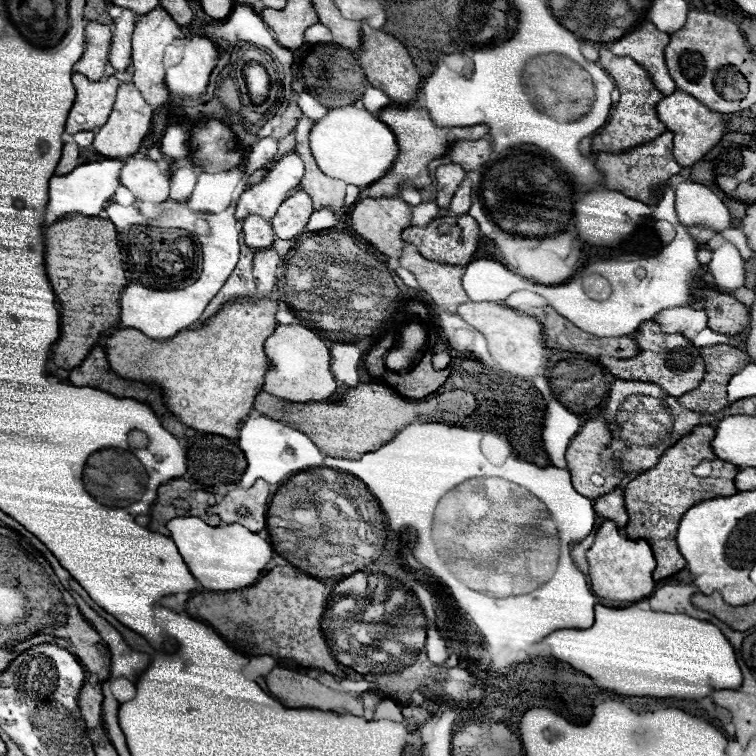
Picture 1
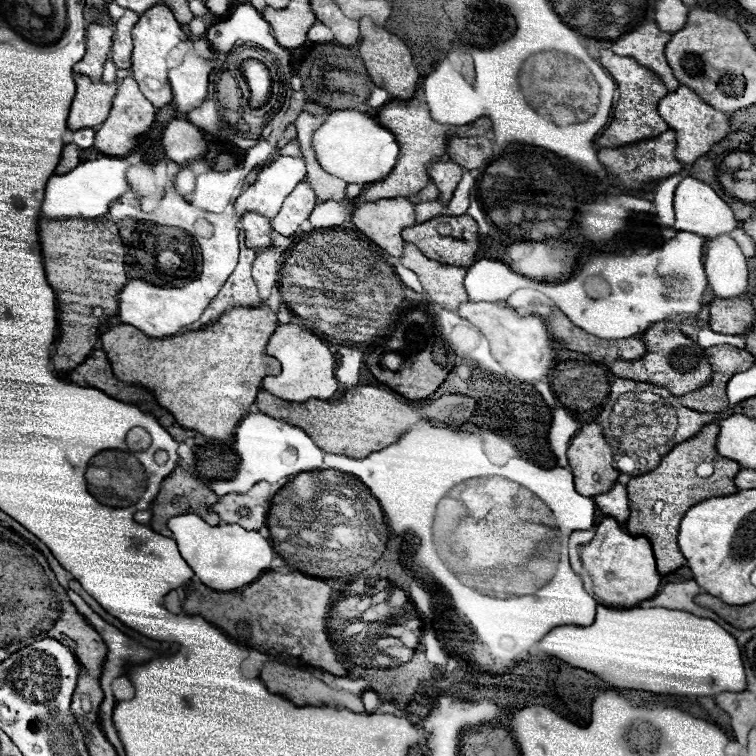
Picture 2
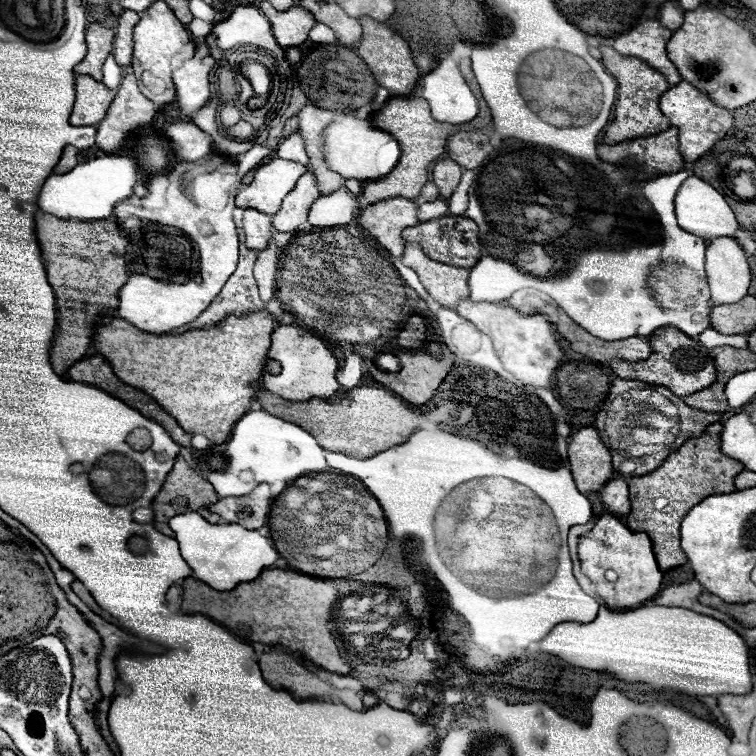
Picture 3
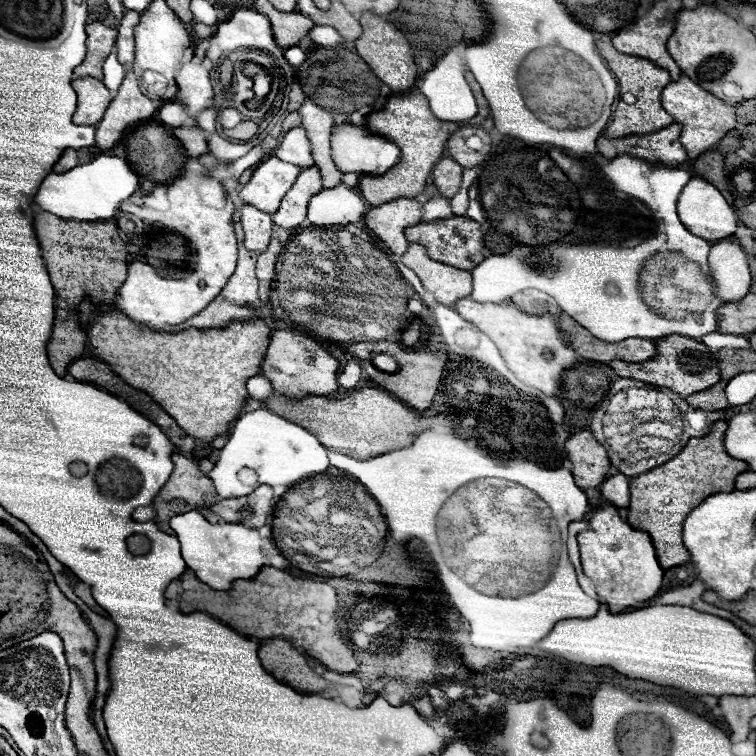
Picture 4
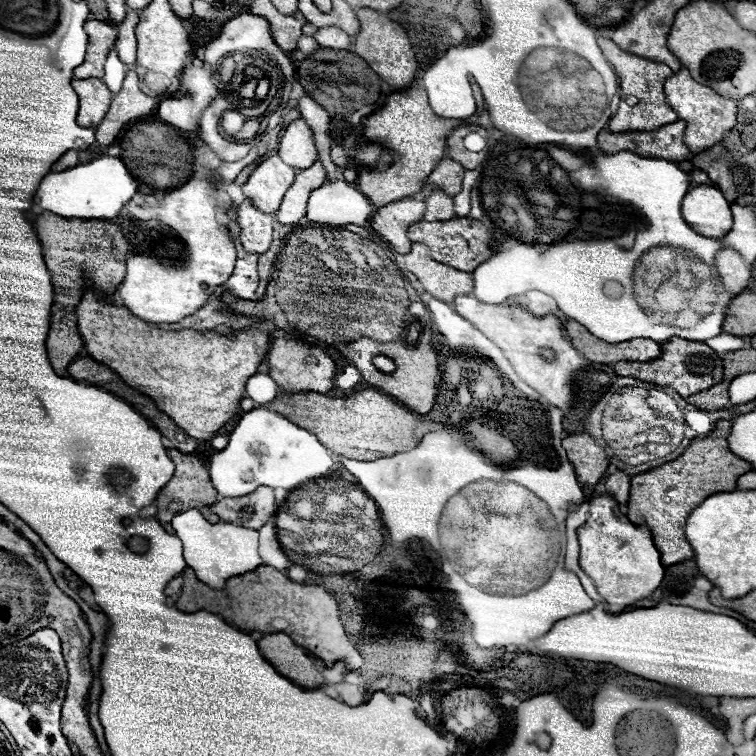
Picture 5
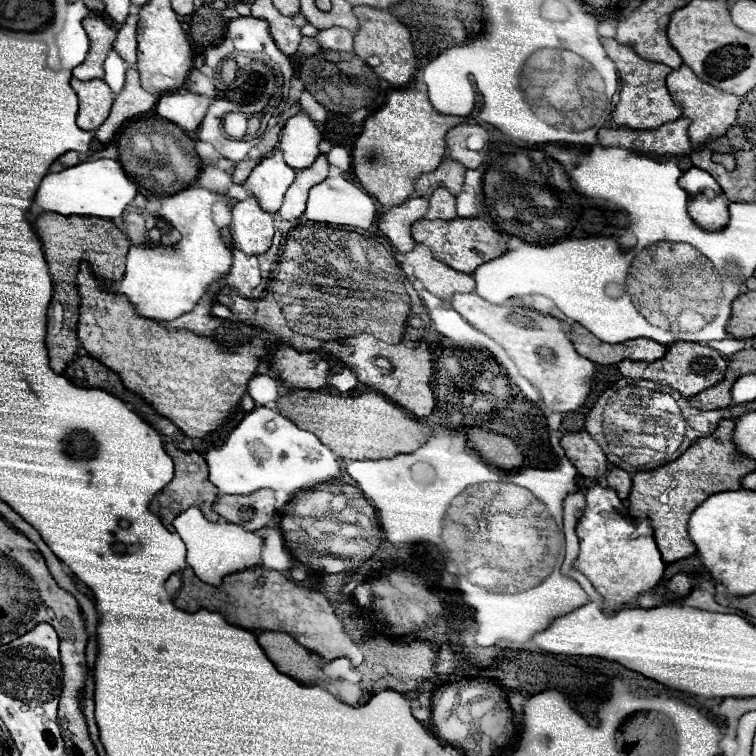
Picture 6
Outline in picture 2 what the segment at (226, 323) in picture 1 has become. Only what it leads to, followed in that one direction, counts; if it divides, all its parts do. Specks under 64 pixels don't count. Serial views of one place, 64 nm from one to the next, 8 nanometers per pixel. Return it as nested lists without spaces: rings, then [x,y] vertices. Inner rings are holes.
[[[258,306],[256,310],[230,310],[220,322],[214,322],[204,330],[168,338],[150,338],[130,324],[118,324],[102,334],[102,350],[106,352],[116,378],[128,384],[140,384],[154,392],[158,404],[166,408],[180,426],[196,430],[206,438],[226,442],[234,434],[236,422],[250,412],[250,406],[260,392],[262,378],[266,376],[266,346],[276,326],[276,314],[268,306]]]

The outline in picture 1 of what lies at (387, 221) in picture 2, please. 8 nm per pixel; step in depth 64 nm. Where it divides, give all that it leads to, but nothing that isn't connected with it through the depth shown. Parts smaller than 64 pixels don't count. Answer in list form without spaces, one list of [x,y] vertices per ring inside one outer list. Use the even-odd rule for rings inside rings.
[[[364,198],[354,206],[350,220],[352,220],[352,228],[362,238],[366,238],[372,246],[376,246],[382,254],[386,254],[390,258],[400,258],[402,246],[404,246],[404,240],[400,238],[400,234],[404,228],[410,226],[412,206],[408,206],[400,198]]]

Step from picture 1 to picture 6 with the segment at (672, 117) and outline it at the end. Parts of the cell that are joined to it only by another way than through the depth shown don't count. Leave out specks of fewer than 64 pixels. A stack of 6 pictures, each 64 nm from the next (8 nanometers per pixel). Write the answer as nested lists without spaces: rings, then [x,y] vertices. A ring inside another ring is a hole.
[[[682,64],[678,70],[668,74],[666,86],[668,86],[670,94],[676,98],[676,102],[682,104],[682,116],[692,120],[688,134],[690,134],[690,142],[692,142],[694,148],[698,148],[700,144],[704,144],[710,138],[726,134],[726,130],[736,124],[736,114],[738,114],[740,98],[736,94],[730,94],[730,92],[718,90],[714,86],[708,86],[688,66]]]

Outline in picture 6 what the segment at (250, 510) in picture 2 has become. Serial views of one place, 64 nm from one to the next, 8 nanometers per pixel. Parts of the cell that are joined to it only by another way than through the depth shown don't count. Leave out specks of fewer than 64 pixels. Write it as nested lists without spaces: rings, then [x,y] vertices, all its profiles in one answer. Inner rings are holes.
[[[258,490],[248,496],[218,496],[212,510],[226,522],[260,530],[276,516],[276,500],[272,490]]]

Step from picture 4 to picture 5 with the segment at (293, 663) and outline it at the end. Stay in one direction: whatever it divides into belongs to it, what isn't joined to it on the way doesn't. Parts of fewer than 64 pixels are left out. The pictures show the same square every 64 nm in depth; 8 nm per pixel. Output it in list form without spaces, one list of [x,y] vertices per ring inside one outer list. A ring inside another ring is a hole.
[[[284,632],[262,636],[258,646],[262,656],[294,684],[302,688],[320,688],[322,684],[326,684],[308,652],[302,646],[294,644]]]

